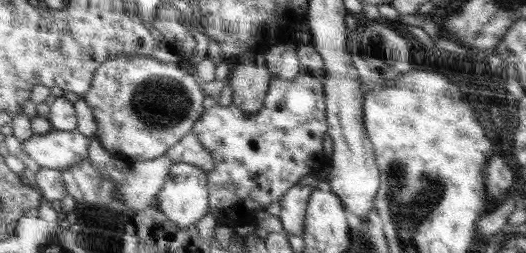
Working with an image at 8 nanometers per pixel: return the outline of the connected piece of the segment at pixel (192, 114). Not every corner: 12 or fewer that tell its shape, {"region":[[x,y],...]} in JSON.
{"region":[[113,55],[81,97],[121,161],[165,155],[205,111],[178,63]]}

